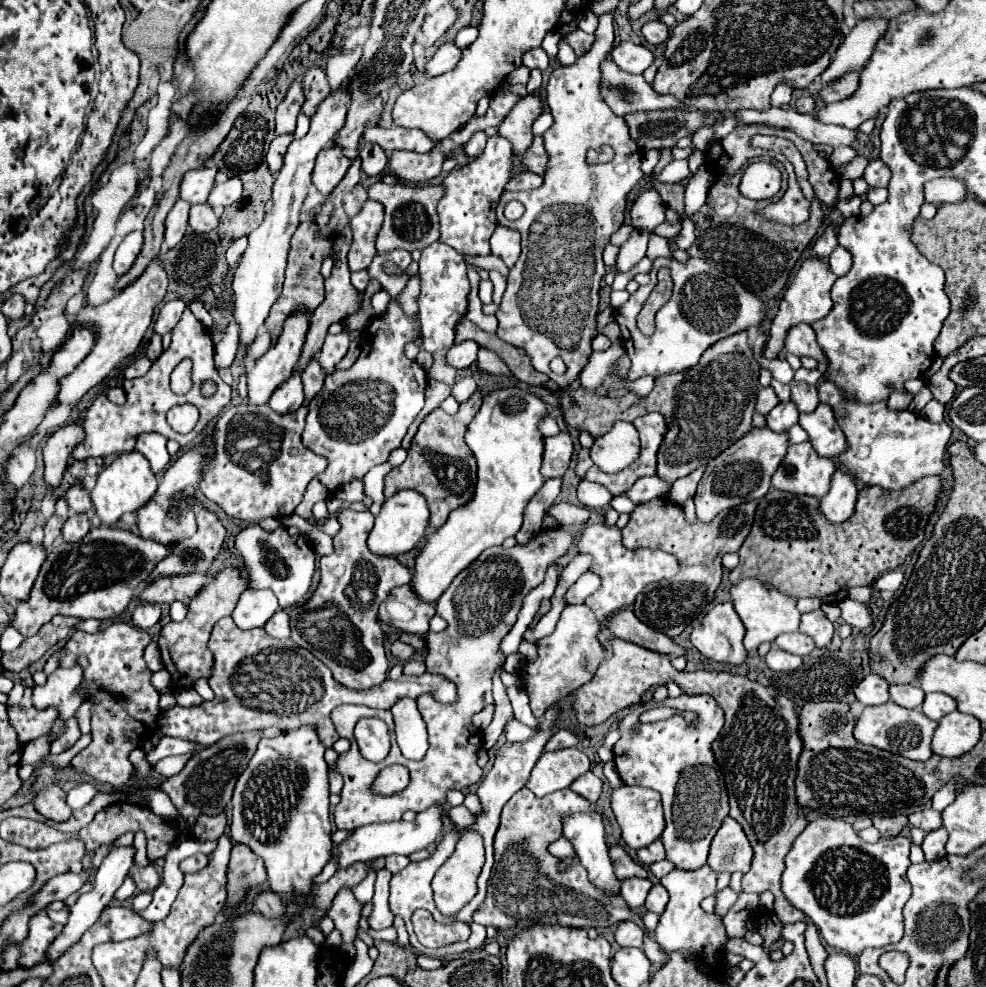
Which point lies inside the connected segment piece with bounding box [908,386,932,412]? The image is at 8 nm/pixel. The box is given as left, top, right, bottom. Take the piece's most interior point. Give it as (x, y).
(920, 400)

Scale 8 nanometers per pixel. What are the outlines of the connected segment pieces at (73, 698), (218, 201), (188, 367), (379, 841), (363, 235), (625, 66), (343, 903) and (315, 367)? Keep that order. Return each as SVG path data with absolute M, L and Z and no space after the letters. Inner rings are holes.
M80 666L72 668L58 668L52 672L44 686L34 686L34 706L46 708L46 706L58 706L64 720L76 714L80 708L82 694L78 692L84 682L84 672Z
M232 176L228 182L218 184L218 186L212 188L210 198L208 198L208 204L212 208L216 208L216 206L230 206L240 196L242 196L242 180L238 176Z
M182 360L180 366L174 368L174 372L170 376L170 384L172 384L172 390L176 394L186 394L192 388L192 364L190 364L190 360Z
M430 808L426 812L420 812L414 822L386 822L386 824L368 824L356 828L344 842L338 846L334 844L330 850L330 858L338 862L338 868L348 868L356 862L368 862L378 856L392 856L392 854L404 854L410 856L416 850L424 850L430 842L440 840L442 832L442 820L440 820L442 810L440 808Z
M366 200L362 204L362 210L352 218L352 246L348 252L348 266L350 272L366 270L370 260L374 258L374 244L378 236L378 228L384 220L384 208L376 200Z
M620 42L618 46L612 48L610 58L624 72L630 72L630 74L642 74L654 62L652 52L646 46L634 44L634 42Z
M348 890L338 892L338 896L334 898L334 904L328 912L328 916L334 920L336 928L342 932L340 950L346 952L350 958L356 954L354 940L356 940L356 926L360 920L360 912L362 912L362 904Z
M310 360L308 366L302 370L302 384L304 384L304 394L306 394L306 404L318 394L322 388L322 382L326 378L326 370L322 372L322 366L316 360Z

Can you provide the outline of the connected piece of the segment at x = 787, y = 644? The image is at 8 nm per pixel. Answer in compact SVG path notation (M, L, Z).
M790 632L790 634L782 634L774 640L774 644L786 652L792 652L792 654L798 654L798 656L804 656L804 654L810 654L814 650L814 642L810 640L810 636L800 636L802 632Z

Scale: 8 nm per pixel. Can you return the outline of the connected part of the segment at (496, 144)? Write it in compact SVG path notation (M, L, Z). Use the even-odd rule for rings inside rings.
M496 136L488 138L488 144L480 158L460 168L454 168L446 178L446 196L438 204L440 214L440 242L452 246L460 254L490 254L490 236L496 230L496 206L506 180L510 180L512 166L508 166L512 160L512 144L510 140Z

